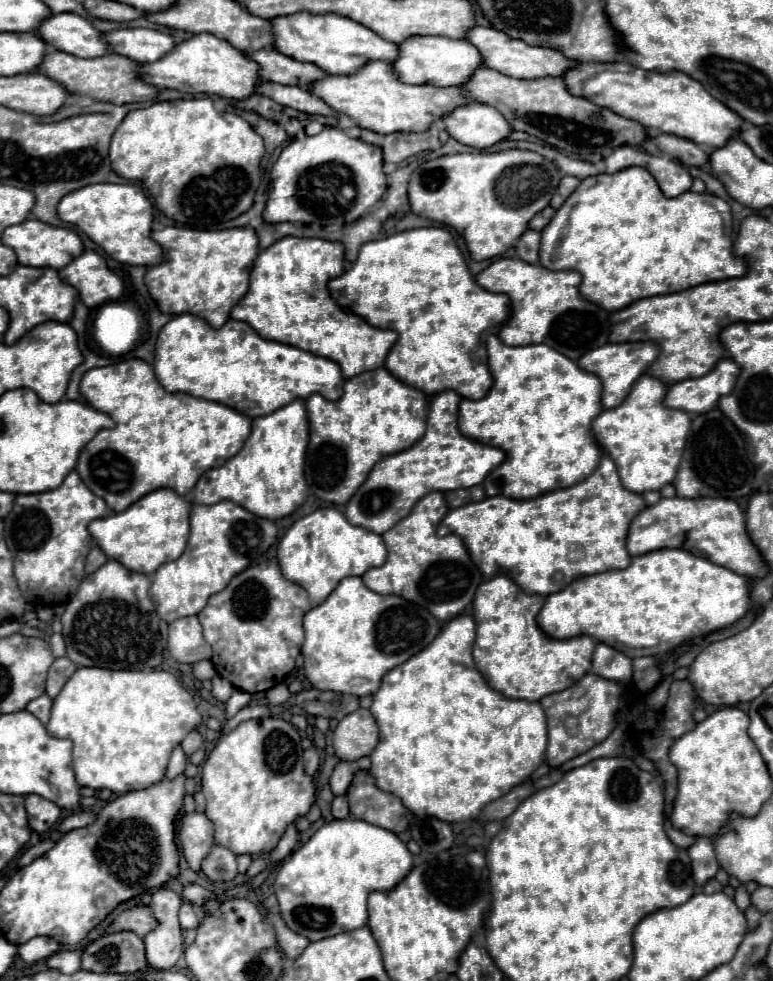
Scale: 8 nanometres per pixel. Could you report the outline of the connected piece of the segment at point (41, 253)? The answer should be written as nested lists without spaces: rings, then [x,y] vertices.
[[[29,218],[29,220],[21,222],[21,224],[9,226],[3,232],[1,242],[5,246],[9,246],[9,248],[15,250],[19,264],[23,264],[23,266],[35,266],[35,268],[49,266],[49,268],[59,270],[61,266],[67,266],[73,258],[77,258],[83,252],[83,244],[81,244],[81,238],[77,236],[77,232],[73,232],[69,228],[49,226],[49,224],[45,224],[41,220],[35,220],[35,218]]]

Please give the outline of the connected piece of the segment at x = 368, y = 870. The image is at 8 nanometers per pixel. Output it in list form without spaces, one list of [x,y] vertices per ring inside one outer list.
[[[333,820],[321,826],[299,850],[295,850],[287,860],[279,864],[275,876],[275,896],[279,902],[281,918],[285,924],[309,938],[309,942],[317,942],[341,932],[357,930],[367,924],[367,896],[373,890],[391,890],[405,874],[413,868],[413,856],[407,846],[389,830],[373,826],[363,820]]]

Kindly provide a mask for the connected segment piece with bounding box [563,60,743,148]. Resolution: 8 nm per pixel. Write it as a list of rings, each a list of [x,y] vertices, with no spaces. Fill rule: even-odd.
[[[625,60],[577,64],[563,76],[571,94],[587,98],[589,102],[609,108],[615,114],[635,120],[645,128],[653,128],[665,134],[687,138],[703,148],[721,148],[731,138],[737,138],[737,126],[743,126],[741,118],[727,106],[721,106],[697,80],[681,72],[657,74],[641,70]]]

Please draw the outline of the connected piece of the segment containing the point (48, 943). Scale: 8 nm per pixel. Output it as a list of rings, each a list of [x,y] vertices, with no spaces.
[[[33,938],[19,946],[19,956],[31,964],[31,962],[37,962],[37,960],[57,954],[61,948],[63,946],[53,938]]]

